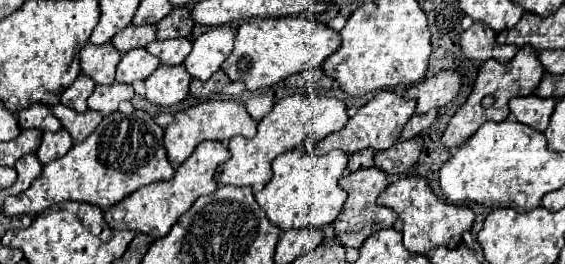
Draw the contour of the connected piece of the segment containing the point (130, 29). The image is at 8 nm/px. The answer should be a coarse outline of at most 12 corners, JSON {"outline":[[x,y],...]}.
{"outline":[[129,24],[111,42],[119,52],[147,46],[157,24]]}

